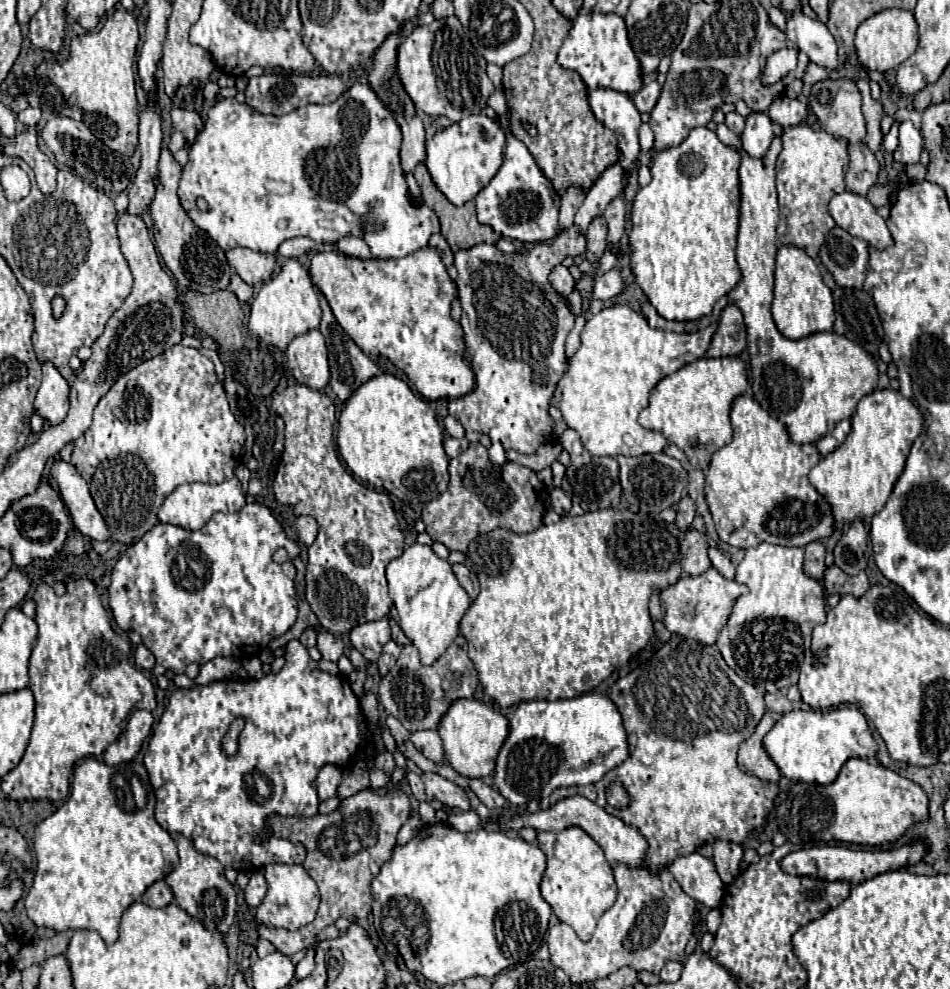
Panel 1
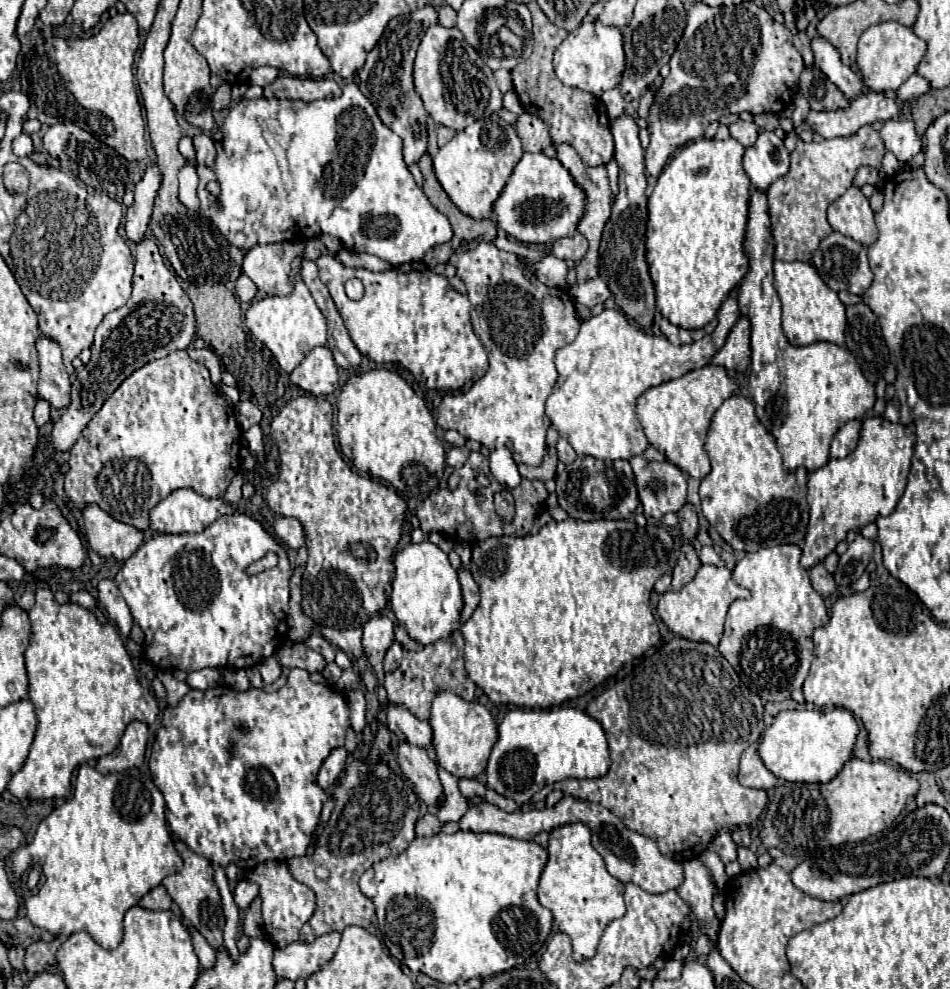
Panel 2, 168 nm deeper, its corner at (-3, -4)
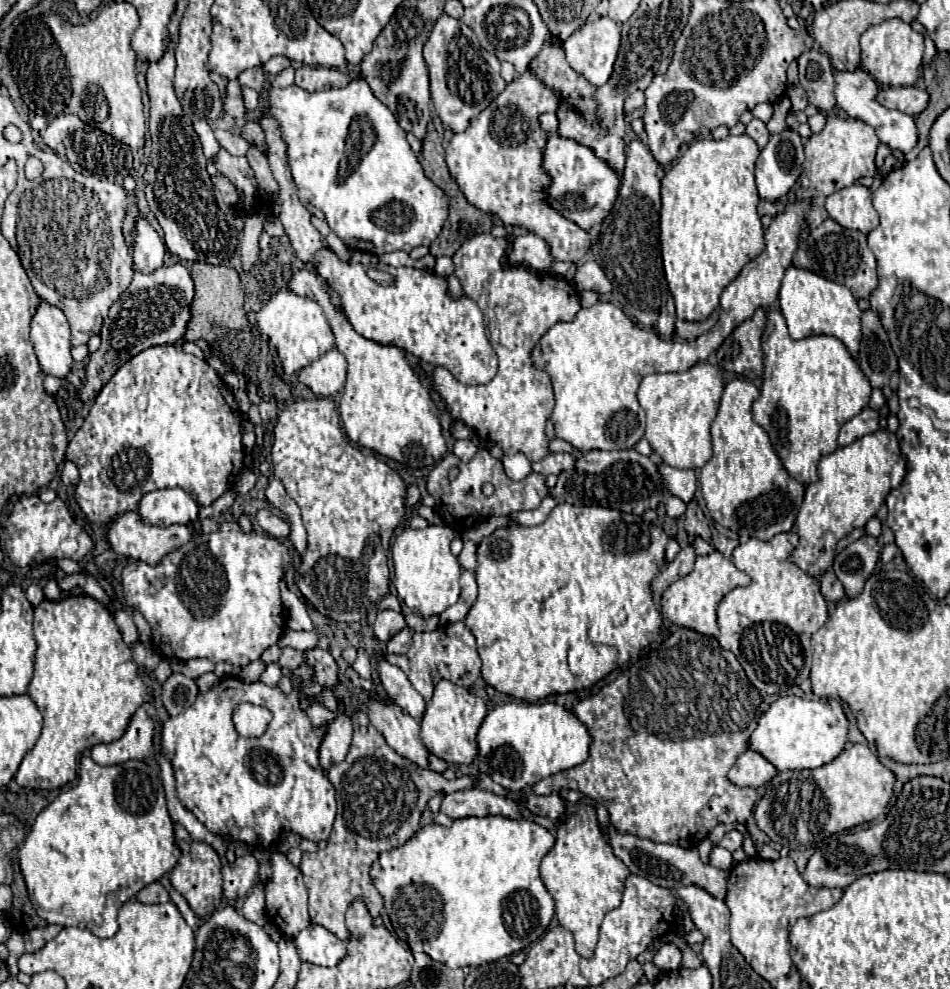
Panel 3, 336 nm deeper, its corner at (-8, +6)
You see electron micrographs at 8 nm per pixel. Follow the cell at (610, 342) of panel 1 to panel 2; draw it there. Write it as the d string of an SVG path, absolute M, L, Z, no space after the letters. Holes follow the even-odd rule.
M733 291L717 313L719 325L715 331L689 345L673 345L663 335L651 335L635 327L621 311L605 309L601 315L583 321L577 339L561 347L555 355L559 379L547 399L547 417L551 425L559 431L559 437L573 445L577 455L591 455L605 461L643 455L649 441L637 417L637 399L649 387L707 365L723 347L739 315Z

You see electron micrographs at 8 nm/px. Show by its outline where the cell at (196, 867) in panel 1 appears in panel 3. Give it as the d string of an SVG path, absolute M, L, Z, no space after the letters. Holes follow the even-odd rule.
M174 823L174 835L176 835L176 845L182 851L182 855L170 873L170 883L188 901L190 909L200 919L206 919L220 905L220 899L222 899L222 873L220 873L222 863L220 863L220 857L208 843L194 841L190 837L190 833L180 823Z

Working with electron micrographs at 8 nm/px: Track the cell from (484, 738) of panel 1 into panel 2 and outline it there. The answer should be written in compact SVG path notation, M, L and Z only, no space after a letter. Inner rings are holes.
M445 691L433 701L429 723L433 727L433 745L437 761L443 769L447 769L459 779L473 779L487 769L489 753L497 743L497 723L481 703L465 701L459 695Z

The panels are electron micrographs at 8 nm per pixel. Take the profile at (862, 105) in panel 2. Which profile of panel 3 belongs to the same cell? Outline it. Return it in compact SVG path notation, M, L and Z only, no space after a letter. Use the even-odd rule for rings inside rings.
M882 87L878 93L878 101L882 101L882 105L886 105L888 109L896 109L916 117L928 107L930 95L916 87Z

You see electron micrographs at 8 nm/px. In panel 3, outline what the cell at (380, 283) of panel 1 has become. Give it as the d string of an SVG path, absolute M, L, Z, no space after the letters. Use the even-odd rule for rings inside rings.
M320 249L314 255L312 265L314 265L316 273L338 293L342 309L344 309L350 325L366 339L378 341L382 345L394 343L426 363L446 367L464 385L482 385L482 383L488 383L496 375L498 357L496 357L496 353L486 337L486 327L482 321L480 307L474 301L470 301L468 297L452 299L448 293L448 285L446 285L444 277L440 277L432 271L424 271L424 269L390 267L390 265L380 263L378 269L392 273L396 277L396 283L394 285L378 285L376 281L372 281L366 275L366 269L362 265L352 265L352 263L340 261L338 255L330 249Z

